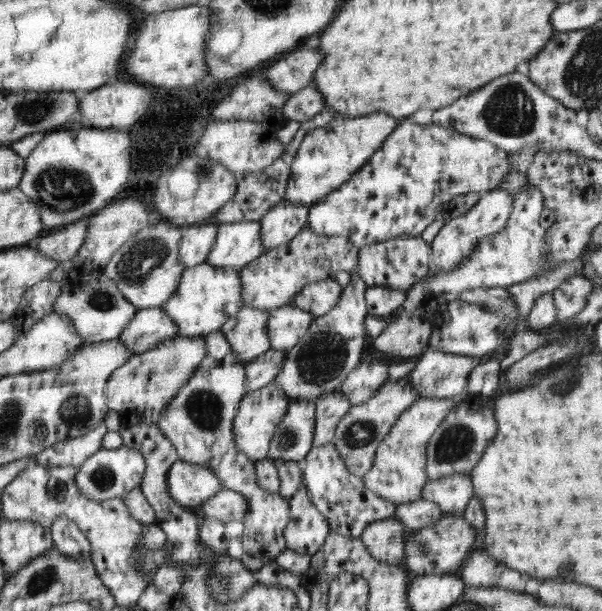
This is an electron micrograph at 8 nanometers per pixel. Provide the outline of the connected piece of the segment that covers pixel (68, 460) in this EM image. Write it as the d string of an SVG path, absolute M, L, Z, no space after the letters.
M104 424L84 436L66 439L53 444L35 456L33 465L57 468L57 466L80 467L83 462L103 449L102 440L107 433Z

